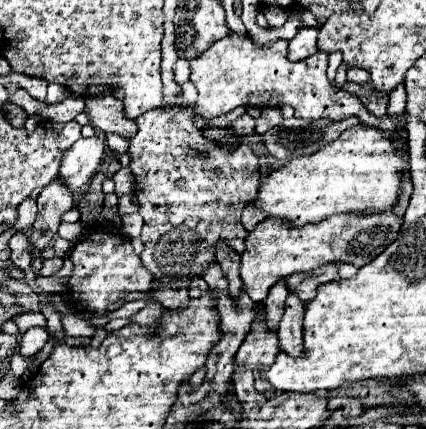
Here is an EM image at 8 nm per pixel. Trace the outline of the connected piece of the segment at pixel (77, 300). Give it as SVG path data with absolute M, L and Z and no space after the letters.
M95 226L95 232L81 238L71 248L73 274L69 278L69 296L73 304L81 310L87 310L95 316L109 314L109 308L127 298L132 292L147 292L153 286L153 276L141 264L141 258L133 252L131 240L113 232L107 232L103 226Z

